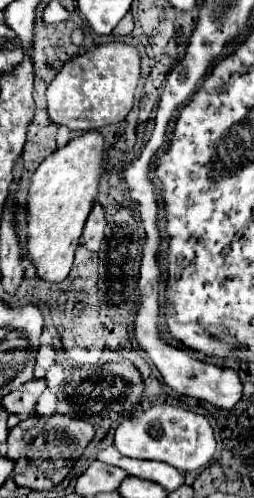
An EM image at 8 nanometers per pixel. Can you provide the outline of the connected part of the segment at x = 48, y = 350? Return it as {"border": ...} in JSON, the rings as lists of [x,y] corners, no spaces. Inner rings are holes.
{"border":[[[42,345],[36,357],[36,367],[34,367],[34,375],[36,377],[44,377],[46,369],[54,363],[54,347],[52,345]]]}

